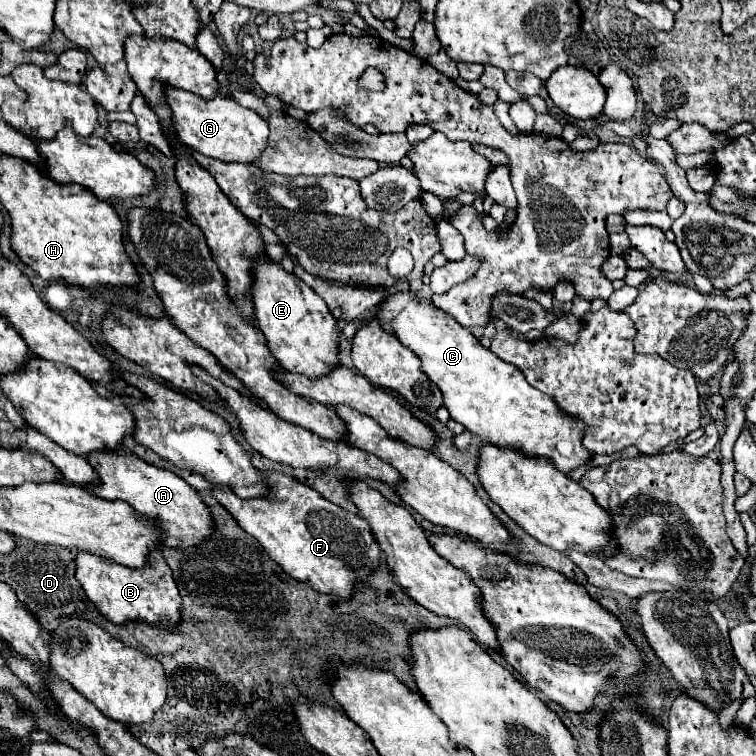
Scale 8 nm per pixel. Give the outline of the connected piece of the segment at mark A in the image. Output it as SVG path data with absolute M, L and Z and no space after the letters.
M124 449L114 453L96 451L88 455L88 461L96 469L100 477L100 485L90 485L86 489L108 501L116 501L116 499L126 501L138 513L154 519L168 533L168 539L164 541L166 547L188 549L190 545L200 545L200 541L204 541L204 537L212 533L212 513L208 513L204 499L172 471L164 471L154 465L148 465L146 461L138 459L134 453Z

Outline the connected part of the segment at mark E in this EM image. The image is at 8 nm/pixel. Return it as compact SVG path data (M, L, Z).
M262 259L254 265L252 299L258 327L266 335L272 355L284 369L306 373L306 377L324 377L324 373L330 373L336 365L340 365L340 329L336 329L336 319L328 313L324 301L302 279L286 273L280 263Z

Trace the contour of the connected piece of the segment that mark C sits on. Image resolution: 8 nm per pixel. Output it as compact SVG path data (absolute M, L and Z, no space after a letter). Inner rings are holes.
M400 291L390 295L382 303L378 311L378 319L386 331L394 333L408 349L412 349L422 359L422 371L440 387L444 405L448 407L450 417L462 423L470 433L478 435L486 445L520 451L526 457L544 457L552 461L552 465L562 473L570 473L572 469L578 469L590 463L592 453L588 453L588 449L582 445L588 425L584 425L580 417L562 413L562 409L556 407L556 401L552 397L548 397L546 393L540 393L538 389L526 383L520 369L492 355L490 349L486 349L466 327L460 327L456 321L452 321L452 317L448 317L444 311L436 309L428 301L416 301L416 297L412 297L408 291L406 293Z

